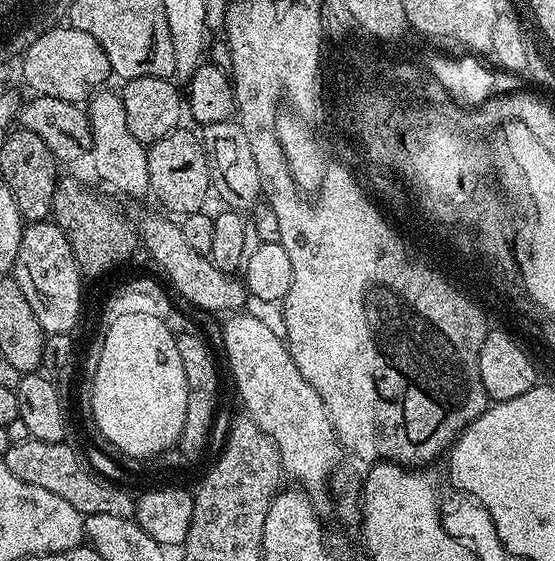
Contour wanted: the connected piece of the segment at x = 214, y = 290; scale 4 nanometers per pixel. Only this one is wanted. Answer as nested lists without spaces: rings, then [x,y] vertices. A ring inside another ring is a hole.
[[[164,214],[159,215],[145,222],[144,232],[142,228],[142,244],[143,247],[144,244],[148,247],[153,262],[158,267],[164,268],[170,288],[172,283],[171,291],[177,297],[180,295],[186,303],[201,308],[199,311],[204,314],[220,314],[223,308],[243,309],[244,300],[246,301],[246,289],[243,283],[235,275],[215,268],[205,253],[193,250],[186,242],[186,238],[182,238],[182,230],[175,219]]]

